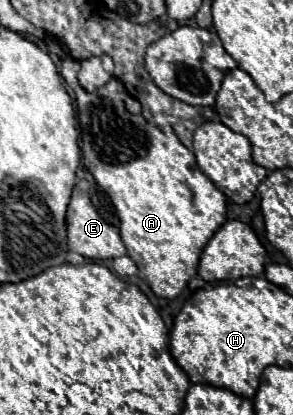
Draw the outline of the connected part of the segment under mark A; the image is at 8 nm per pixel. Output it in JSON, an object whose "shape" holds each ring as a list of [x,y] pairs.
{"shape":[[[69,56],[61,60],[61,76],[77,94],[83,164],[93,174],[97,184],[109,194],[121,220],[121,238],[127,246],[127,254],[135,260],[135,264],[139,264],[139,276],[159,298],[177,298],[185,290],[189,280],[197,276],[197,264],[209,238],[225,224],[225,194],[215,188],[213,182],[199,170],[195,154],[187,150],[175,134],[167,136],[155,124],[149,124],[143,116],[127,112],[123,104],[127,92],[117,78],[109,80],[105,86],[101,86],[101,90],[85,92],[77,82],[77,72],[77,60]]]}

